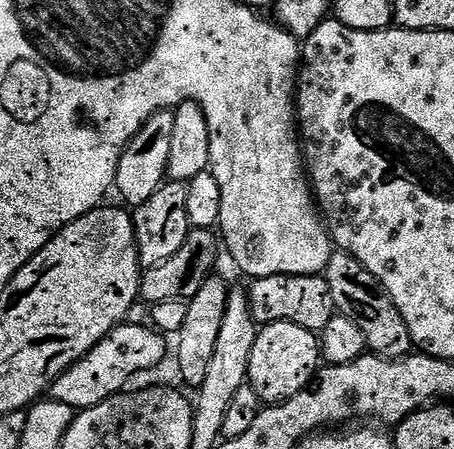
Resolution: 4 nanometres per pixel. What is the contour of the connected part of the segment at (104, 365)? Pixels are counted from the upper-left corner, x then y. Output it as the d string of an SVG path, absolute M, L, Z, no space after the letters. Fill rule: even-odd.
M121 323L102 339L78 363L74 363L54 382L50 390L51 400L66 403L73 411L89 409L106 399L123 393L129 388L128 380L143 369L152 369L164 361L165 334L148 325Z

